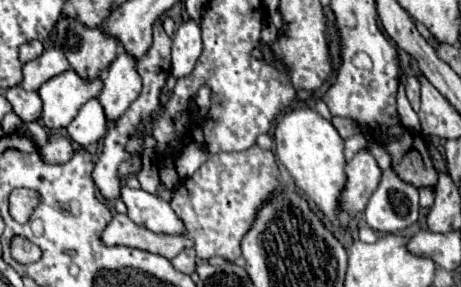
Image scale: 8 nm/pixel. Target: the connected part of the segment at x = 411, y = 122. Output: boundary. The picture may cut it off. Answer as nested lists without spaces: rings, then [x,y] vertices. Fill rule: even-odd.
[[[402,72],[400,78],[400,88],[398,88],[398,108],[400,108],[400,118],[404,120],[404,124],[408,124],[408,128],[416,128],[416,132],[420,132],[420,122],[418,122],[418,114],[412,110],[408,98],[406,98],[406,74]]]

